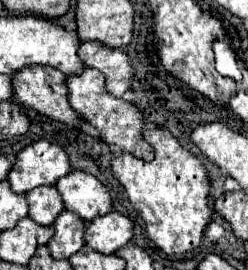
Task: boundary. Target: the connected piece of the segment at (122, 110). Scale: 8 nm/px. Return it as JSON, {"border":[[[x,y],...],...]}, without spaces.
{"border":[[[86,67],[80,75],[66,77],[66,87],[68,87],[70,107],[102,135],[102,141],[106,141],[108,145],[116,145],[124,153],[130,153],[134,157],[140,157],[140,159],[146,159],[146,161],[152,159],[152,155],[154,155],[152,147],[140,137],[142,127],[144,127],[144,119],[142,119],[140,111],[124,99],[112,97],[104,89],[104,75],[100,71]]]}

